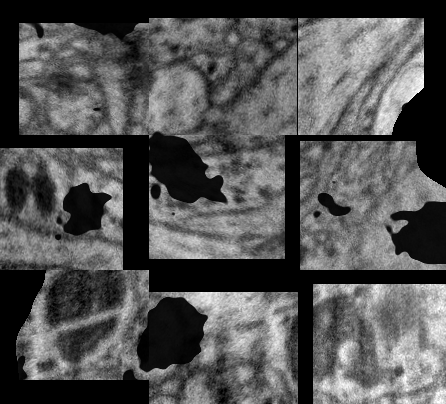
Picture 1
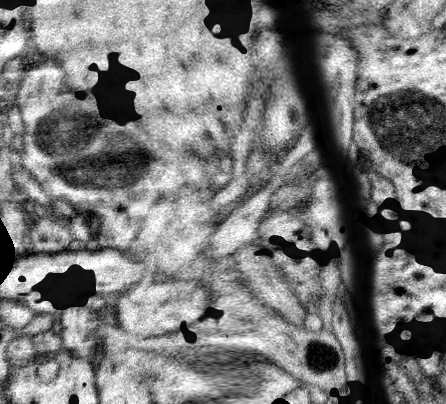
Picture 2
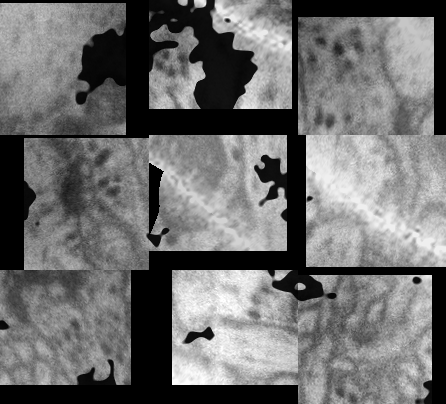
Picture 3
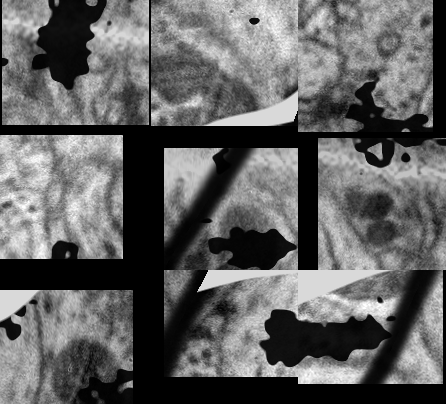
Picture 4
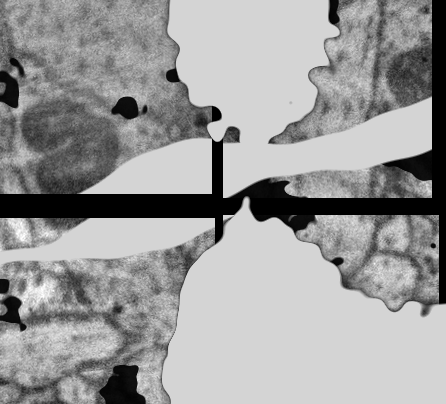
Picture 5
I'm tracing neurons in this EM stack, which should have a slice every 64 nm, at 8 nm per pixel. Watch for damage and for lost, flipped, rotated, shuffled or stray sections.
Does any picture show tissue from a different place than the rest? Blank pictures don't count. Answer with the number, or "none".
none

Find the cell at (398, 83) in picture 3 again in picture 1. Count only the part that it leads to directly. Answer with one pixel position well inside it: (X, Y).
(172, 105)

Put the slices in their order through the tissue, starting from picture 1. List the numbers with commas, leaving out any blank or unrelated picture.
1, 4, 5, 2, 3

